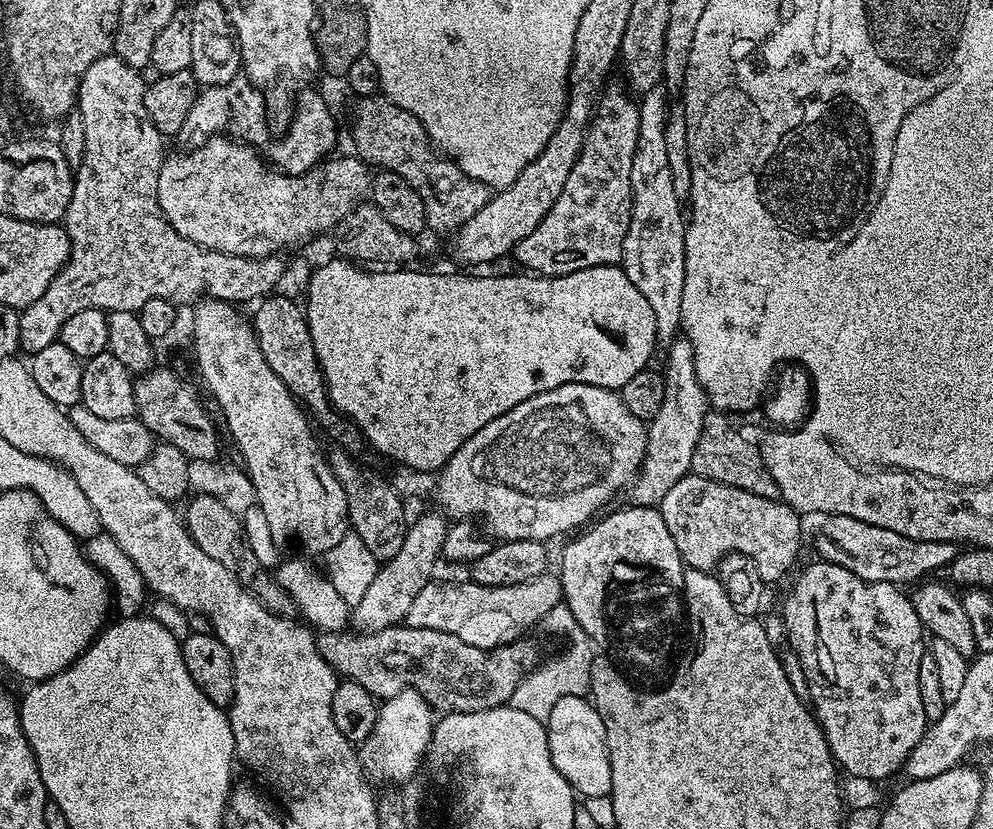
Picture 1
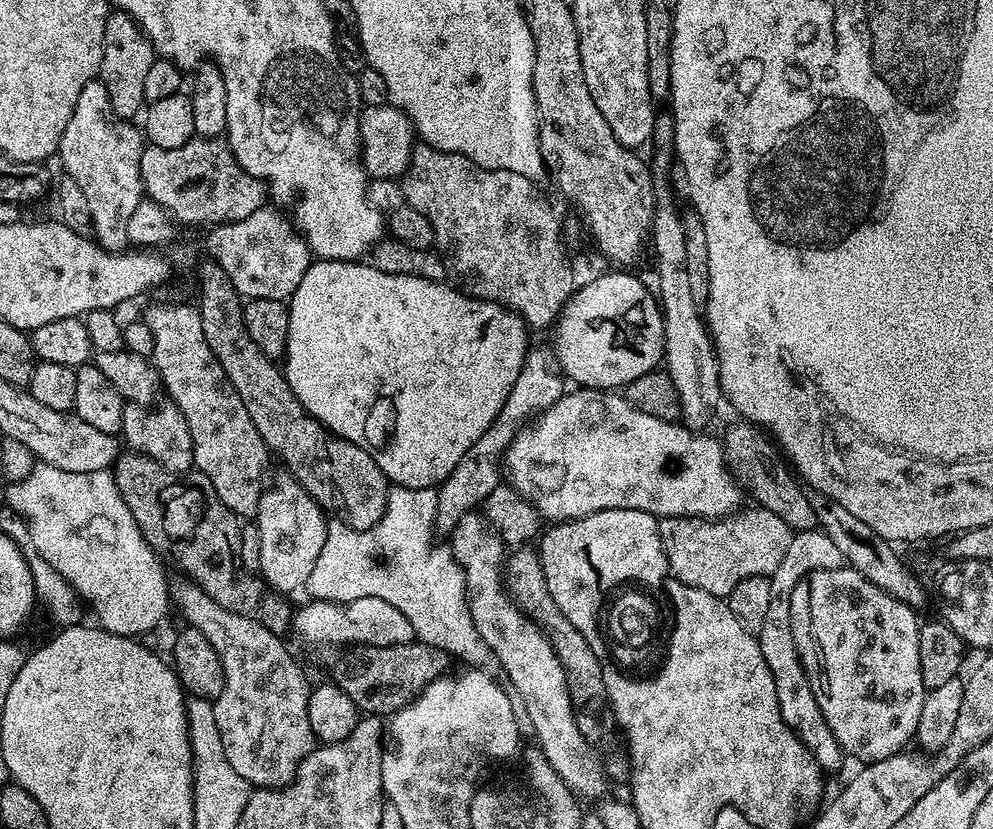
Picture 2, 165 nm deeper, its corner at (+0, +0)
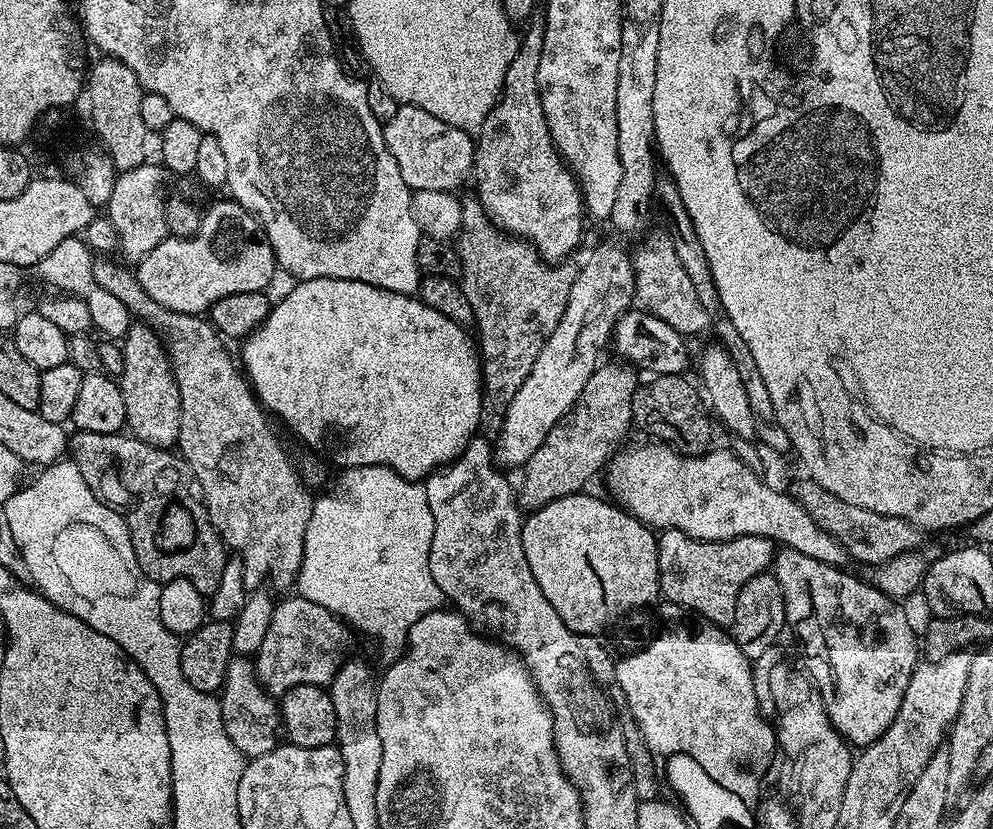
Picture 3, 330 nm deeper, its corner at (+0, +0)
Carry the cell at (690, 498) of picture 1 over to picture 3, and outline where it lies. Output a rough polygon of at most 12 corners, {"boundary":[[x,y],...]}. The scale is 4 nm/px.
{"boundary":[[658,536],[660,596],[725,630],[767,536]]}

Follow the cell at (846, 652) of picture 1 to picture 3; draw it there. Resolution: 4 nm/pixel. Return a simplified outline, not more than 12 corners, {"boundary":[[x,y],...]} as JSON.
{"boundary":[[775,553],[830,722],[882,738],[918,632],[867,579]]}

